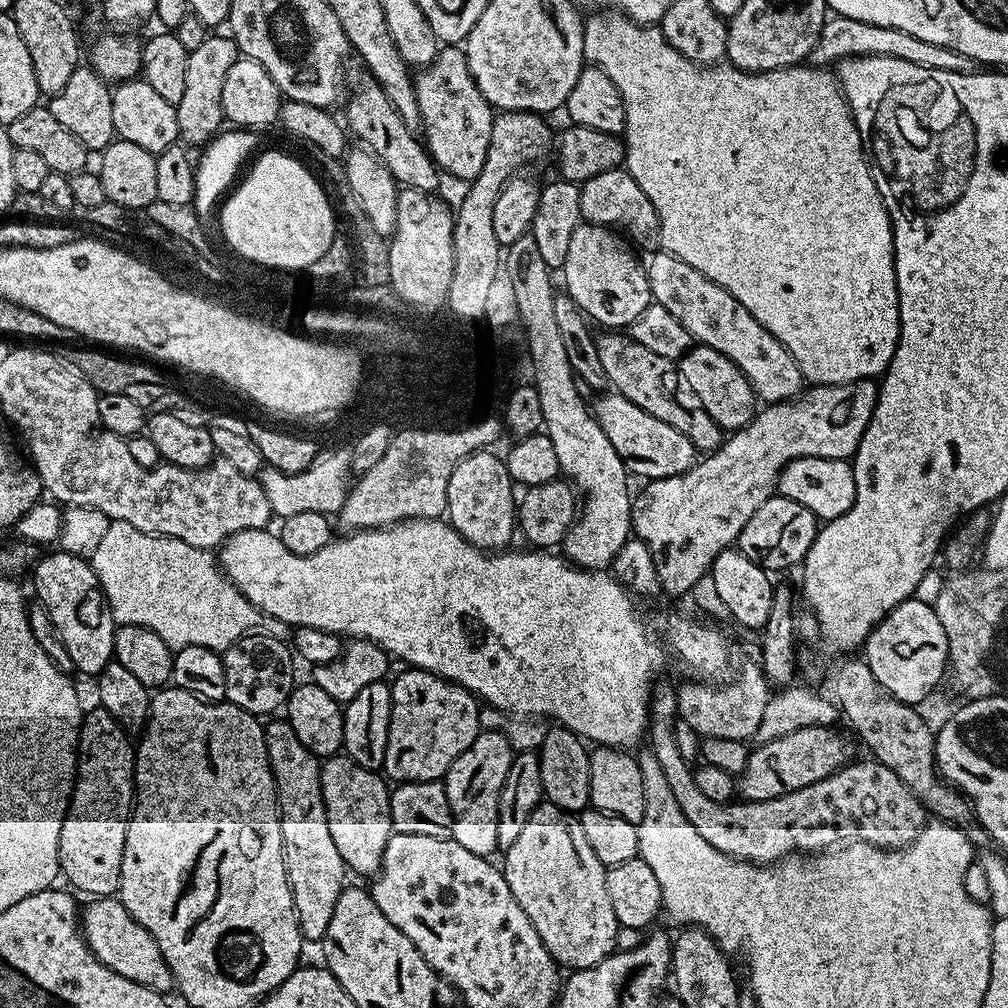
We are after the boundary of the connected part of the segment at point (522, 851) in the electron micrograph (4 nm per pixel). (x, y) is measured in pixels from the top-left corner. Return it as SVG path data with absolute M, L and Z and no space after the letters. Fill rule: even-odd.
M541 802L534 814L530 814L530 822L526 822L522 835L515 840L514 846L506 849L503 856L502 871L506 886L510 886L518 906L526 910L526 918L534 922L538 938L542 938L546 950L557 965L565 969L568 967L568 970L589 968L617 951L616 935L620 923L618 918L614 918L614 905L610 903L610 894L606 891L606 866L598 862L594 850L590 850L586 834L582 834L582 826L573 813Z

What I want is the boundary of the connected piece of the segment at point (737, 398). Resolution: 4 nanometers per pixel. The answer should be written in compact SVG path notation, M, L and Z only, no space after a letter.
M693 346L688 349L679 361L680 373L686 382L690 382L690 390L698 394L698 402L702 402L702 410L718 422L718 426L728 434L734 433L739 428L744 428L751 422L758 411L756 391L750 382L730 358L718 354L718 350L703 346Z

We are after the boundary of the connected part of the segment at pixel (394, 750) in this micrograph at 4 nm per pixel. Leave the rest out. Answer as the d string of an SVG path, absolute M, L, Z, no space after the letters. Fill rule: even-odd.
M414 667L404 671L408 672L402 673L390 684L392 717L382 772L392 782L440 780L447 776L452 763L480 735L481 705L477 697L462 686L435 676L432 672L423 672Z

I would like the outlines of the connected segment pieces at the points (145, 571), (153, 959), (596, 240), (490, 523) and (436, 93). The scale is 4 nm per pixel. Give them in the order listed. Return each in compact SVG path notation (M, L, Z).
M113 520L90 557L90 563L99 578L113 621L117 625L140 625L154 630L173 650L191 644L226 649L241 636L251 633L262 620L262 613L229 582L211 551L195 548L178 538L151 536L134 530L134 526L126 522Z
M92 898L82 908L82 931L88 941L88 949L102 961L107 968L122 974L122 978L130 978L134 982L155 988L161 994L171 993L174 988L172 971L166 966L166 958L162 958L162 950L158 950L158 942L150 938L150 934L126 910L126 906L118 898Z
M582 222L576 227L574 235L570 238L570 250L566 250L566 262L562 269L565 284L563 287L589 321L597 320L598 323L605 324L603 327L608 330L624 330L653 303L644 264L636 261L635 254L637 255L626 243L625 237L611 228L587 222Z
M492 450L475 452L458 466L454 466L454 474L450 474L450 486L446 486L447 523L466 542L470 542L481 552L495 553L509 547L512 531L518 528L518 496L512 493L514 481L508 472L507 463L500 460Z
M441 47L436 53L436 59L415 73L413 88L418 100L422 143L428 155L432 157L432 163L441 173L449 172L450 175L464 180L463 182L471 182L478 174L478 170L482 170L482 162L486 162L486 150L490 150L490 130L494 119L494 109L482 98L470 74L470 66L466 62L463 47Z

